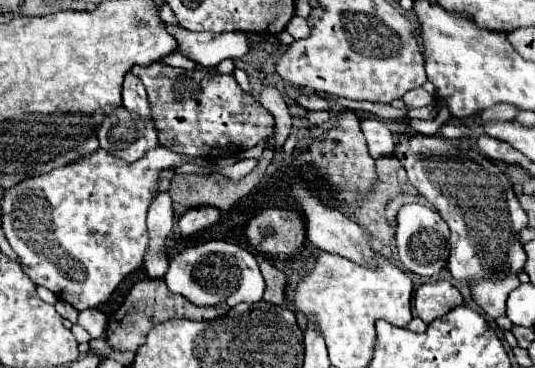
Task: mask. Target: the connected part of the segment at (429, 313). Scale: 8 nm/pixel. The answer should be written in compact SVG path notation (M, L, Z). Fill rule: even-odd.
M430 280L422 284L414 296L416 316L426 324L462 304L464 304L462 294L448 280Z

